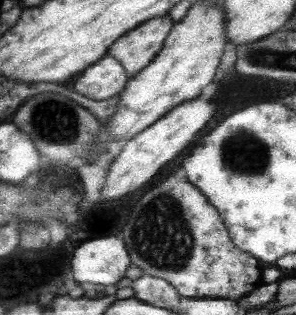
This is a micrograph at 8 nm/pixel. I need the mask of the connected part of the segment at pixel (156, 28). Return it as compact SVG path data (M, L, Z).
M169 16L148 20L116 40L108 54L120 59L129 79L135 79L164 49L165 41L175 25L176 22Z

